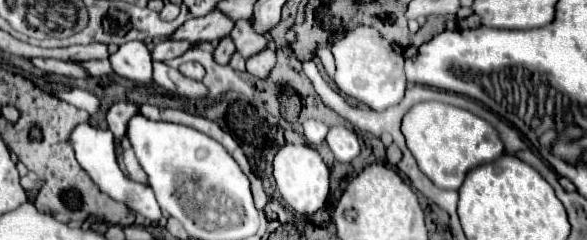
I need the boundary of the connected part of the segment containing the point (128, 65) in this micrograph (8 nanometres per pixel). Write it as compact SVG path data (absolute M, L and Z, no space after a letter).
M126 42L114 54L110 54L112 70L136 84L148 84L152 80L152 58L144 42Z

